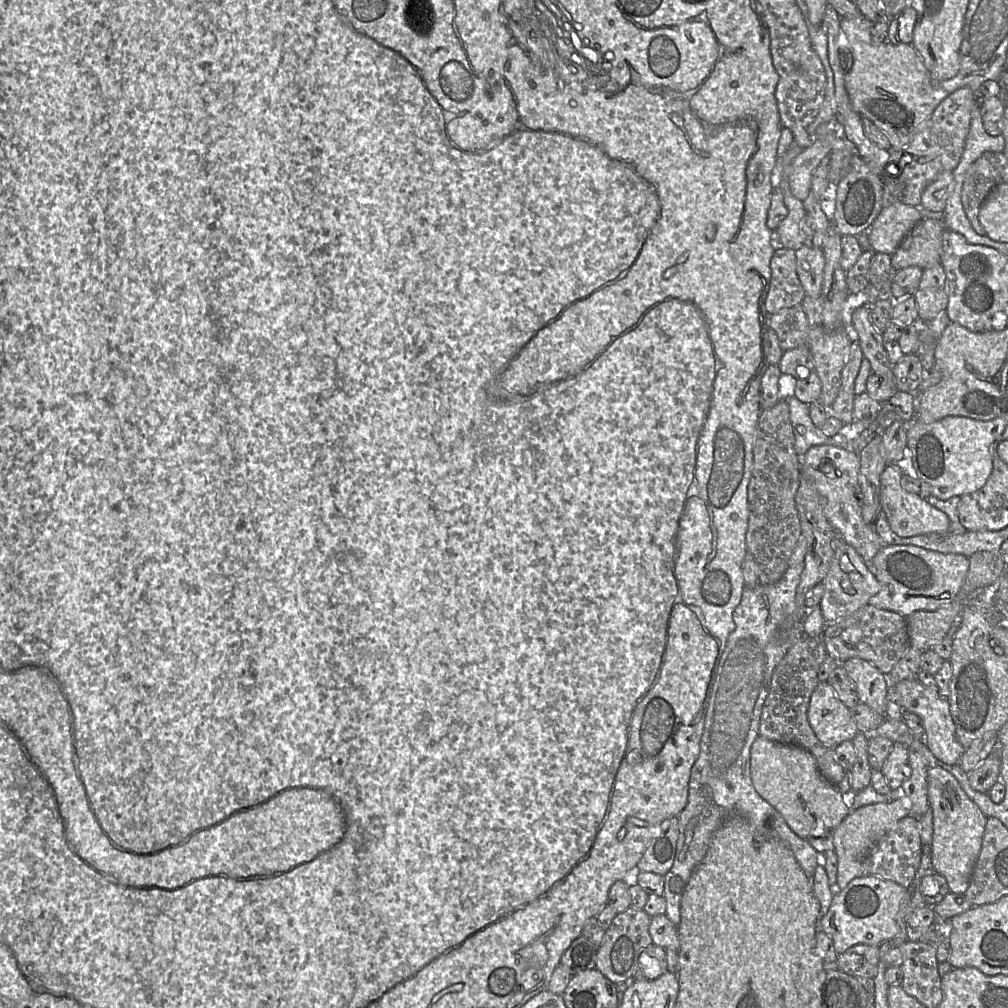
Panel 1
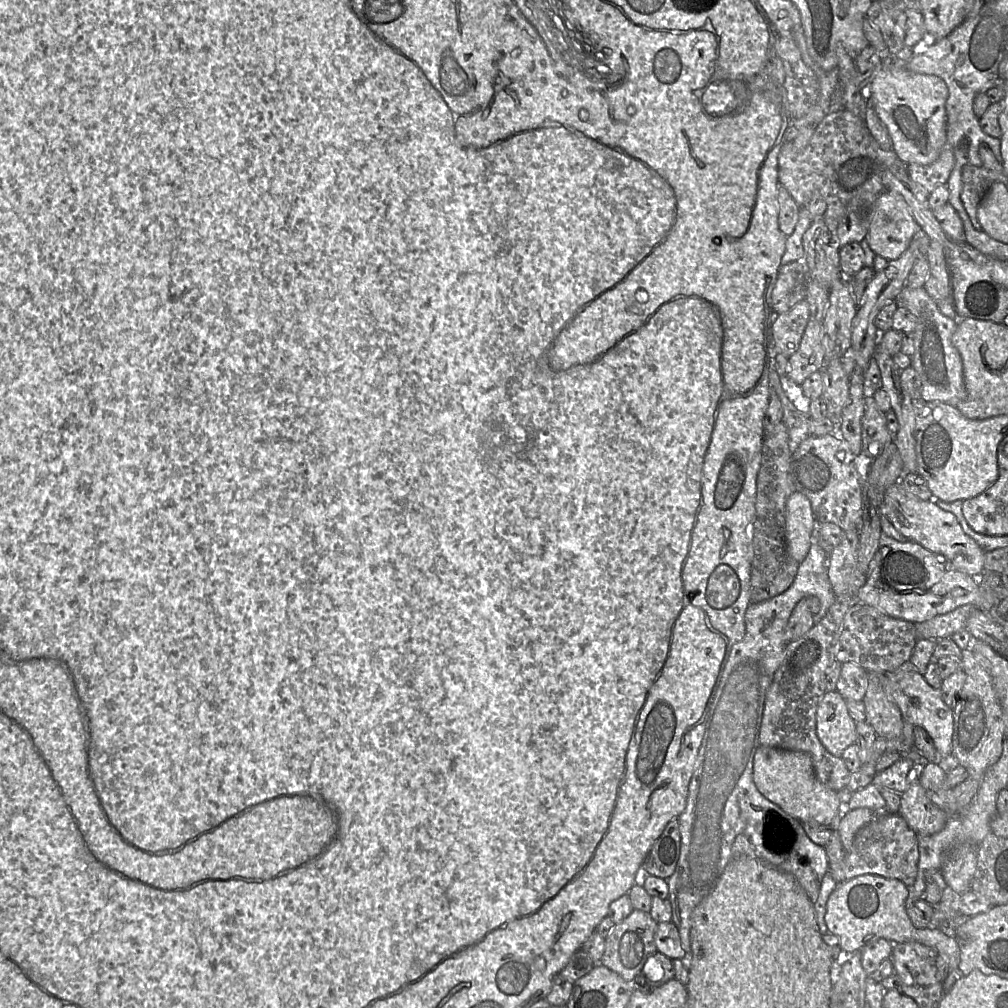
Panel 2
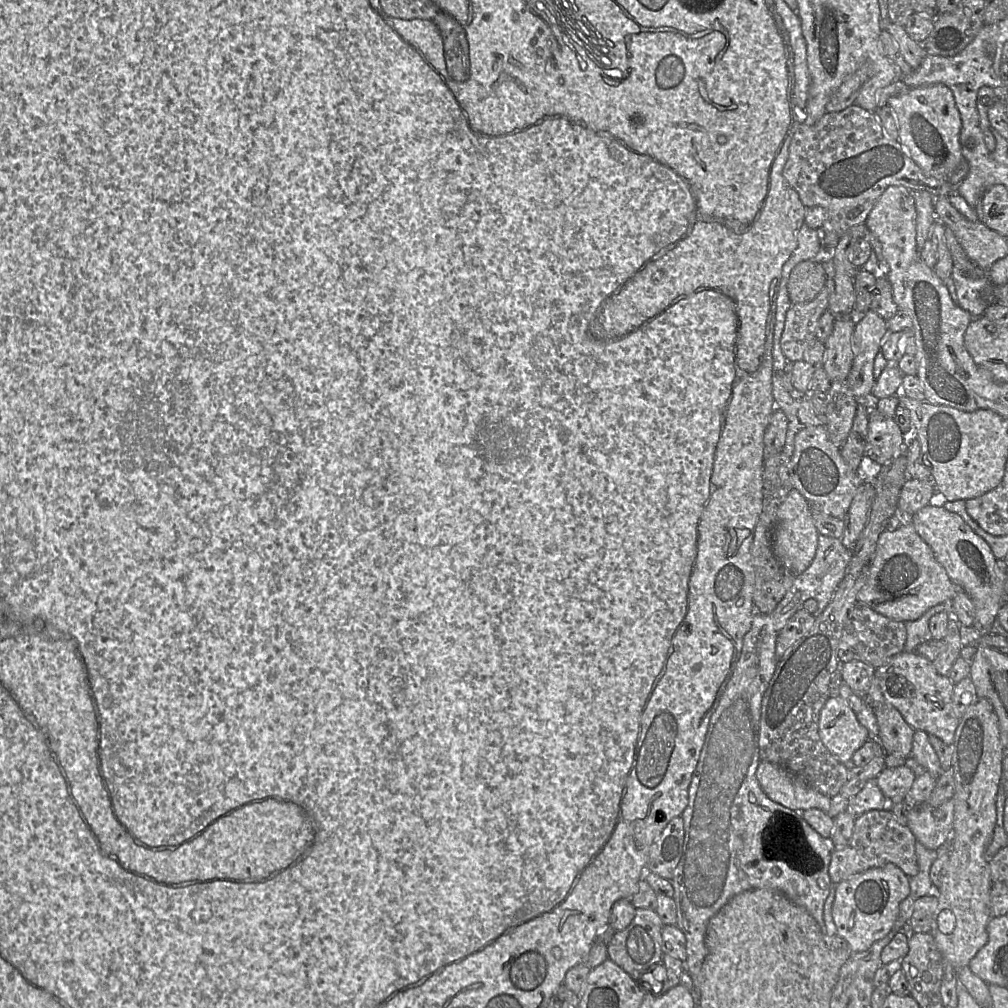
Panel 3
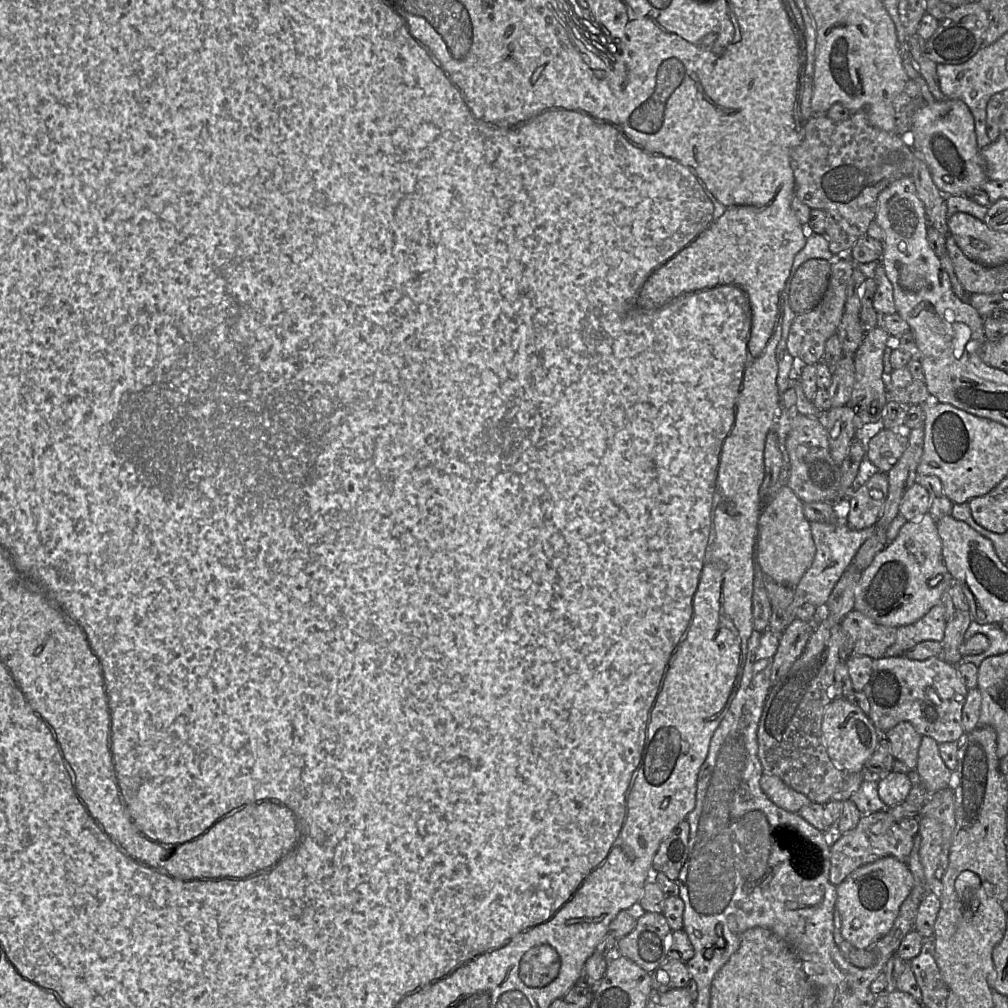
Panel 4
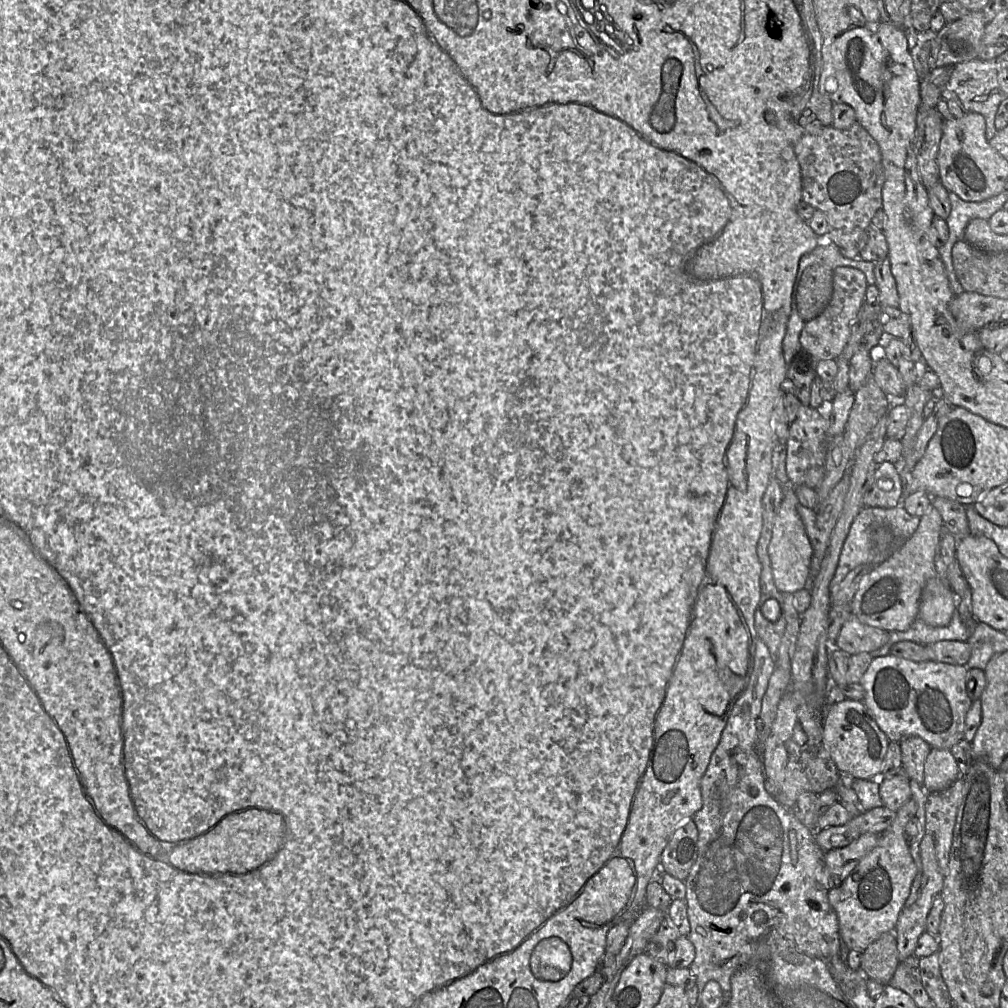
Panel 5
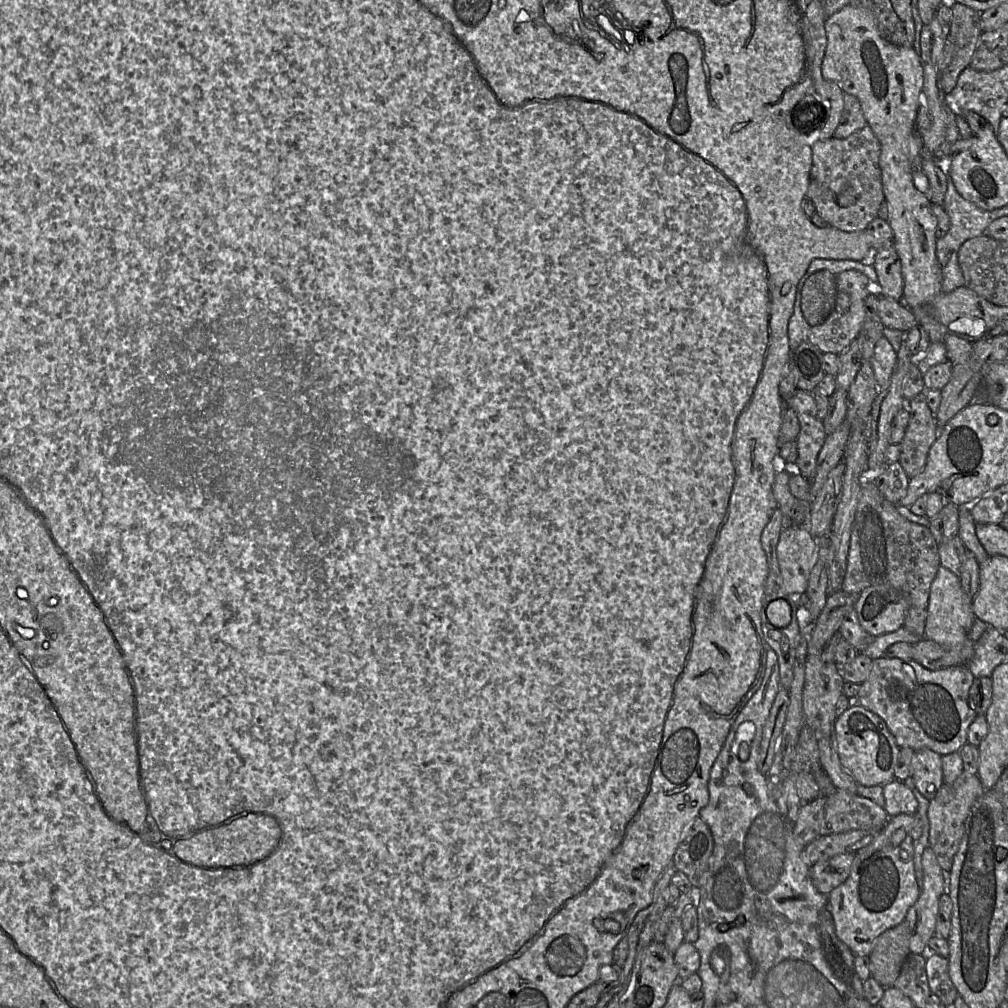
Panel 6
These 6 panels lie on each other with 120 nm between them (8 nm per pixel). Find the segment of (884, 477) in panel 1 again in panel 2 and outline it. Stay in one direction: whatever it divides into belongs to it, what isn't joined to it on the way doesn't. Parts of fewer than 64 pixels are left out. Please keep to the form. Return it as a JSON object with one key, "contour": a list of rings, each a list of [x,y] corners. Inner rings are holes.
{"contour":[[[896,483],[883,493],[881,515],[886,516],[903,536],[943,556],[954,569],[972,576],[975,580],[979,579],[984,570],[985,551],[963,531],[953,513],[941,509],[930,500],[923,501],[909,495]]]}

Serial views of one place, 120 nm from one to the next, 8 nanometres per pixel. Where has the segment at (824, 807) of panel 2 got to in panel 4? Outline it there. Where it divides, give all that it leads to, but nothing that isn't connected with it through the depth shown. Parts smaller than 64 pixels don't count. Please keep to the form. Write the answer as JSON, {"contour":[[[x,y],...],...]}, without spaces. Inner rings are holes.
{"contour":[[[763,773],[760,785],[762,791],[778,807],[792,813],[811,803],[810,799],[786,785],[778,776]]]}

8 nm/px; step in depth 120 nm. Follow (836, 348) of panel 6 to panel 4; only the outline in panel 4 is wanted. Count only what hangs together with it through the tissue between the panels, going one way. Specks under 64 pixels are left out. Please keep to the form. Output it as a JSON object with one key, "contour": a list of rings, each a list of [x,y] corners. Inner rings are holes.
{"contour":[[[841,257],[833,263],[828,289],[821,302],[811,311],[797,315],[791,326],[787,349],[799,365],[818,364],[823,360],[826,341],[837,334],[838,326],[845,311],[847,286],[855,268],[855,263]]]}

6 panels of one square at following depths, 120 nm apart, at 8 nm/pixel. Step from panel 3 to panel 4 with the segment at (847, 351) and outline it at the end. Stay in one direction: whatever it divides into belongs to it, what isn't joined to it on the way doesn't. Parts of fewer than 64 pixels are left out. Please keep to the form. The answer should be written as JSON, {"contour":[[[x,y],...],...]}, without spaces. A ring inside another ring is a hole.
{"contour":[[[852,356],[843,357],[832,367],[832,382],[828,388],[831,407],[848,405],[854,386],[855,366]]]}

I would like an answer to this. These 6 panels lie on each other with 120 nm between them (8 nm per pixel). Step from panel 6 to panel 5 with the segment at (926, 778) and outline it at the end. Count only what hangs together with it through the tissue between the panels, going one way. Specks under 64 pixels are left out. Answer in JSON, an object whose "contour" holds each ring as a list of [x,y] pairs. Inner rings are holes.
{"contour":[[[918,736],[903,738],[900,742],[902,766],[908,772],[910,779],[923,785],[925,761],[931,751],[931,746]]]}

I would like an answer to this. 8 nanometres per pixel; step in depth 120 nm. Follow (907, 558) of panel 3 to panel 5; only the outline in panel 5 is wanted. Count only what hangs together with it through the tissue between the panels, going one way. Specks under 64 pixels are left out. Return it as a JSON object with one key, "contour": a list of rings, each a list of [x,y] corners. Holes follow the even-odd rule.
{"contour":[[[932,505],[920,518],[915,532],[881,564],[866,574],[851,602],[851,611],[862,623],[887,632],[903,632],[918,618],[920,599],[927,582],[937,576],[935,553],[943,520]]]}

